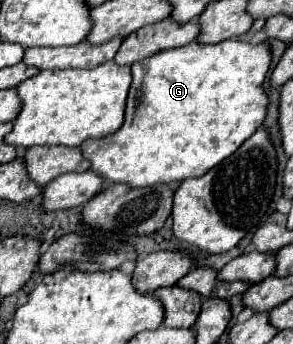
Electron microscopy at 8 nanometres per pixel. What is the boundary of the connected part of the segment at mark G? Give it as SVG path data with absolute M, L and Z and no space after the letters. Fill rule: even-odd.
M230 39L218 45L190 43L134 63L130 67L132 85L128 91L122 127L100 139L86 139L86 143L80 145L84 159L90 161L90 169L102 179L110 183L126 183L134 189L202 177L206 171L230 157L262 125L268 105L264 79L270 69L270 59L272 55L268 43L250 45Z

